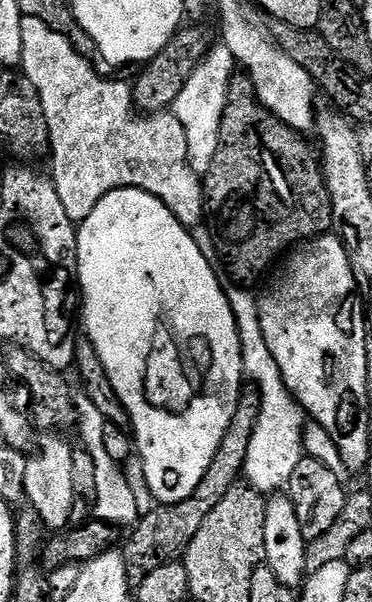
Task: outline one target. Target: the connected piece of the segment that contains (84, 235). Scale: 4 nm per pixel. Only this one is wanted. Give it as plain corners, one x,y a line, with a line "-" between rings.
118,189
109,191
97,207
78,226
77,259
79,260
79,291
81,294
81,325
87,328
86,340
91,341
104,364
105,373
113,391
120,399
130,417
130,432
133,434
133,445
137,450
137,458
144,464
145,478
148,479
149,491
156,502
172,505
181,503
181,499
189,499
193,491
205,479
205,471
209,471
209,463
213,463
213,455
217,455
217,447
221,447
221,439
229,422
233,419
233,411
237,411
239,394
245,388
243,371
243,348
237,331
237,319
233,315
233,307
225,292
225,285
219,282
215,274
212,258
206,257
201,247
195,242
195,233
183,226
184,222
161,203
153,195
140,189

